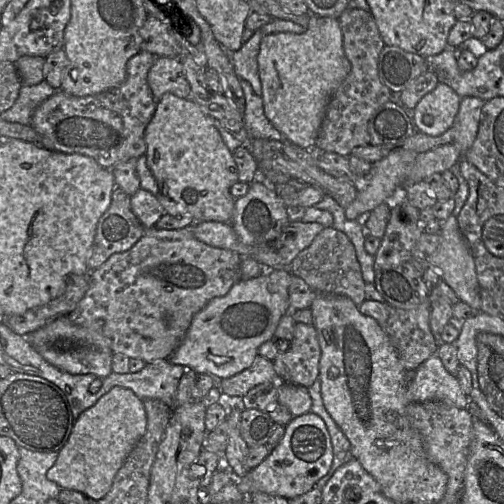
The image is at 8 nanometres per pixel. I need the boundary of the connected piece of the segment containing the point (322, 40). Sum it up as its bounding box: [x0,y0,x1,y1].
[258,15,350,149]

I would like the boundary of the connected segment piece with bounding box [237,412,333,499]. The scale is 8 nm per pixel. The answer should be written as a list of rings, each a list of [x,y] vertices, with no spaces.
[[[313,412],[293,417],[285,432],[269,455],[242,479],[237,479],[239,490],[250,497],[255,492],[292,499],[314,488],[325,476],[333,462],[333,449],[327,427]]]

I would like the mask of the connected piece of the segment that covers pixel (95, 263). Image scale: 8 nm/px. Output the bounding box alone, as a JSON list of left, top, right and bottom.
[89,186,145,270]

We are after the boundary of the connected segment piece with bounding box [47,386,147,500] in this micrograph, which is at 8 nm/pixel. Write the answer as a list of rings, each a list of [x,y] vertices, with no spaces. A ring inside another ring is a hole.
[[[113,387],[75,421],[67,443],[47,472],[47,478],[63,490],[75,490],[99,500],[109,492],[115,475],[146,430],[143,400],[130,389]]]

